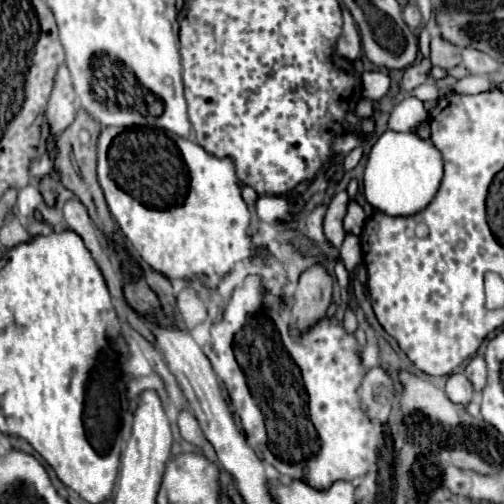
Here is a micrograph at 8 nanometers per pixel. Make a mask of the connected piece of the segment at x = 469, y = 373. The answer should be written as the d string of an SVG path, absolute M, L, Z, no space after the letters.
M480 355L472 357L464 375L470 379L474 391L480 393L484 389L484 385L486 385L486 363L484 363L484 359Z

